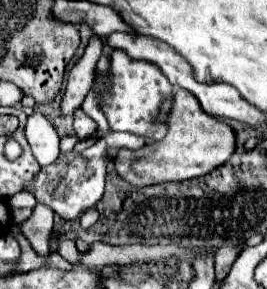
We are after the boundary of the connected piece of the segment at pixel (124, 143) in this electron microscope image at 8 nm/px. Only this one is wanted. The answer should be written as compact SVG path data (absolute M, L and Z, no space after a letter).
M106 133L102 139L98 139L92 147L88 147L86 151L80 153L60 153L60 157L52 163L40 169L38 177L32 180L28 191L38 199L38 203L48 205L54 213L58 213L62 219L76 219L80 213L84 213L86 209L94 207L104 193L104 177L106 177L106 167L108 167L108 151L114 147L116 151L120 147L128 147L128 149L140 149L144 147L144 143L148 143L146 137L140 135L128 135L128 133Z

